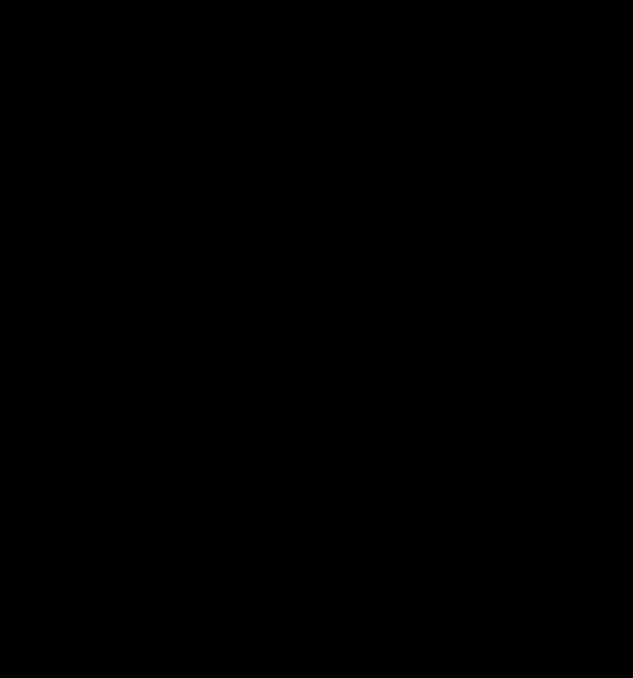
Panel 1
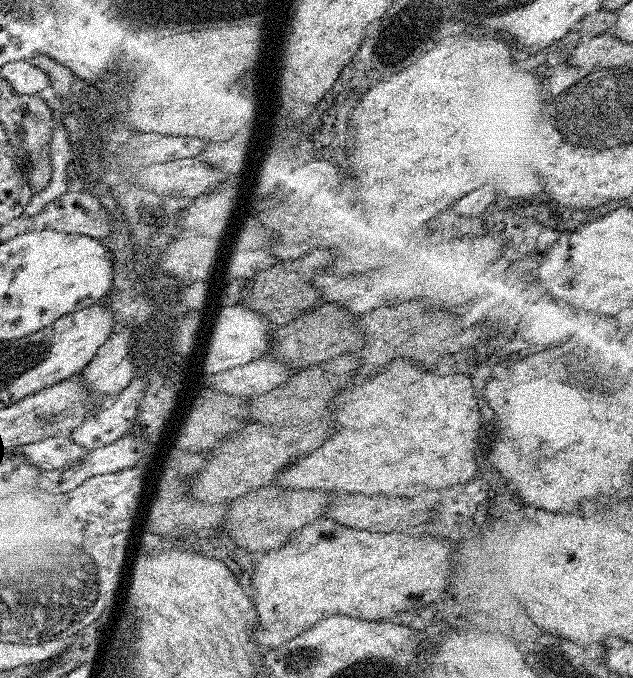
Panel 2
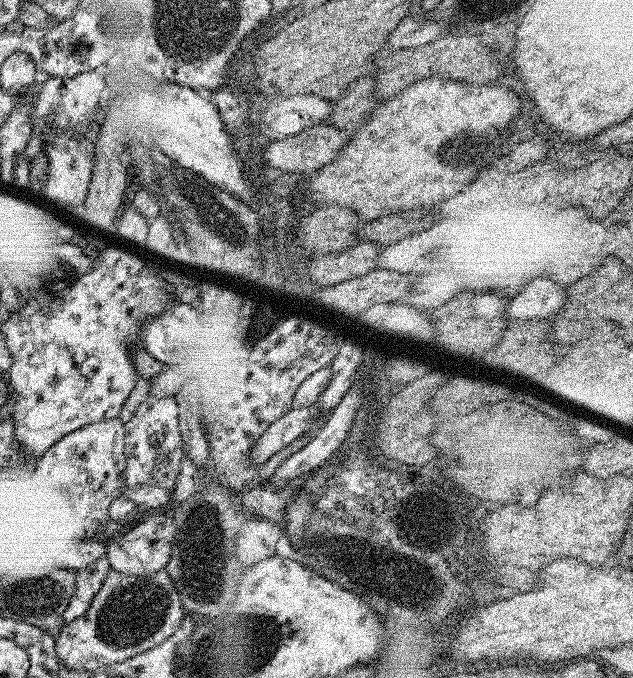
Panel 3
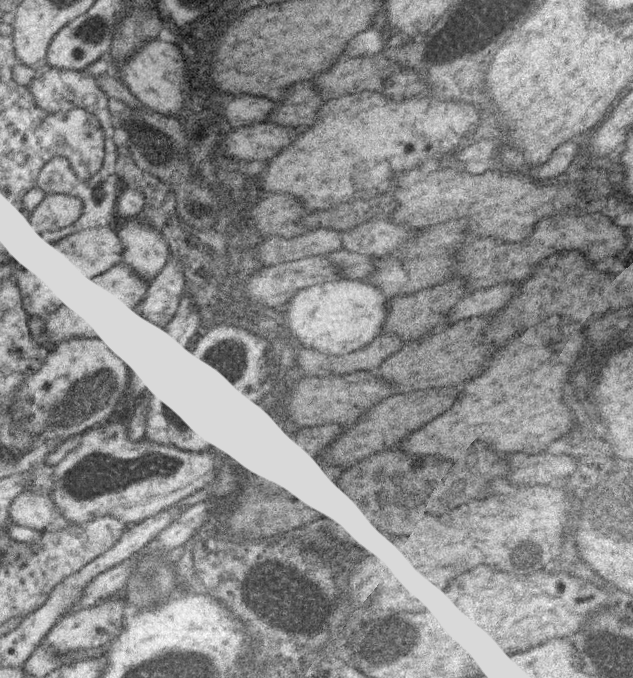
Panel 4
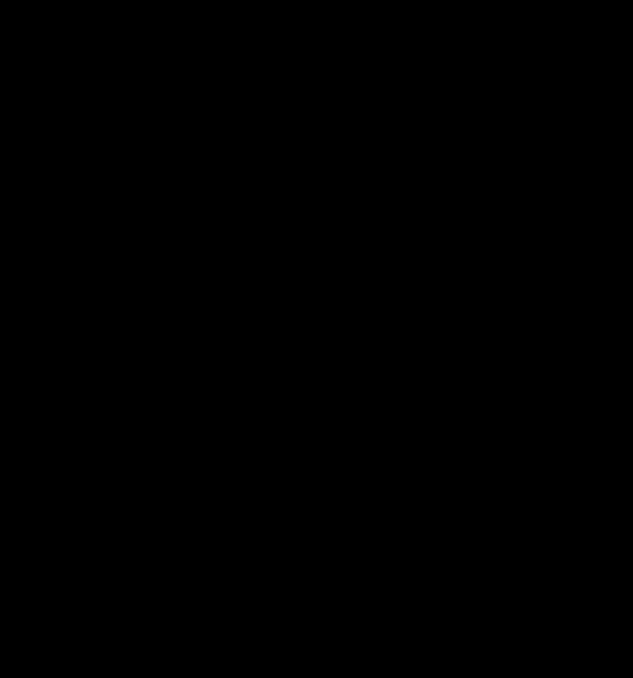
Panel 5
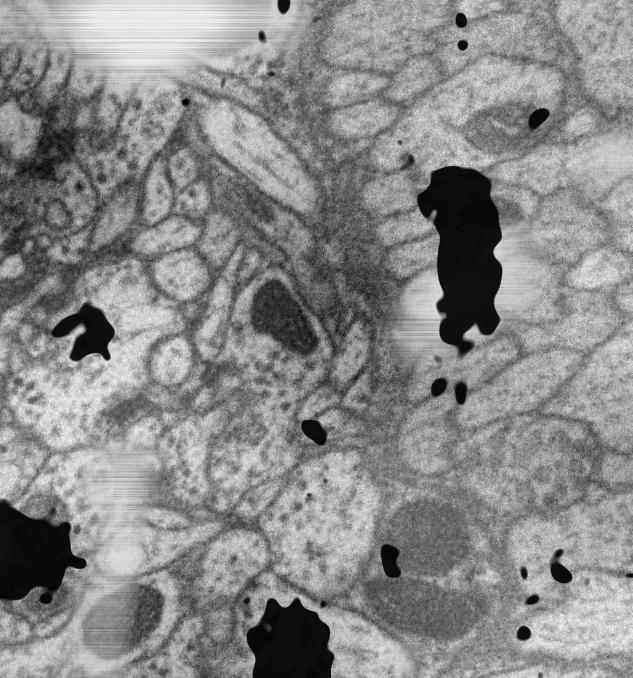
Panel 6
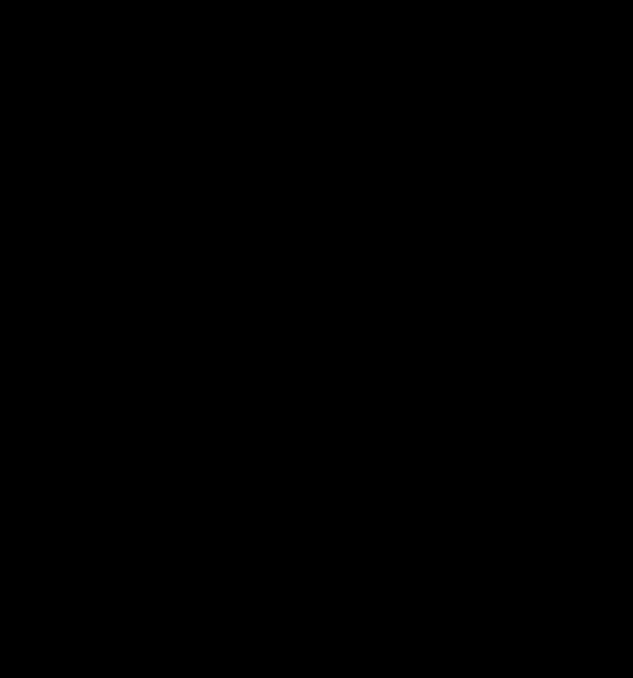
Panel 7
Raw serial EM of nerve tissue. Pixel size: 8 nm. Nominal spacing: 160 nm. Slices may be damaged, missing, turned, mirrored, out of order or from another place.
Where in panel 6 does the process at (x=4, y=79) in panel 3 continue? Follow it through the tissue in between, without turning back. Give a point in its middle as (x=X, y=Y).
(x=35, y=57)

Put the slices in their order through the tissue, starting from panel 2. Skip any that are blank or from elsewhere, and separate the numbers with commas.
2, 4, 3, 6

